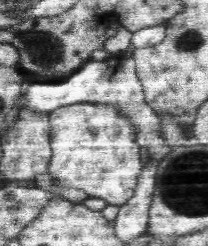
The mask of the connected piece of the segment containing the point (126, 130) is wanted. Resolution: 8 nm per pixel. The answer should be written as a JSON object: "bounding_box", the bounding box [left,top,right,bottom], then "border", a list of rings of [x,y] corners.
{"bounding_box":[49,103,145,206],"border":[[[92,103],[60,106],[51,111],[49,119],[53,146],[50,175],[62,187],[81,189],[88,198],[97,197],[118,206],[134,195],[145,167],[130,123],[114,107]]]}

